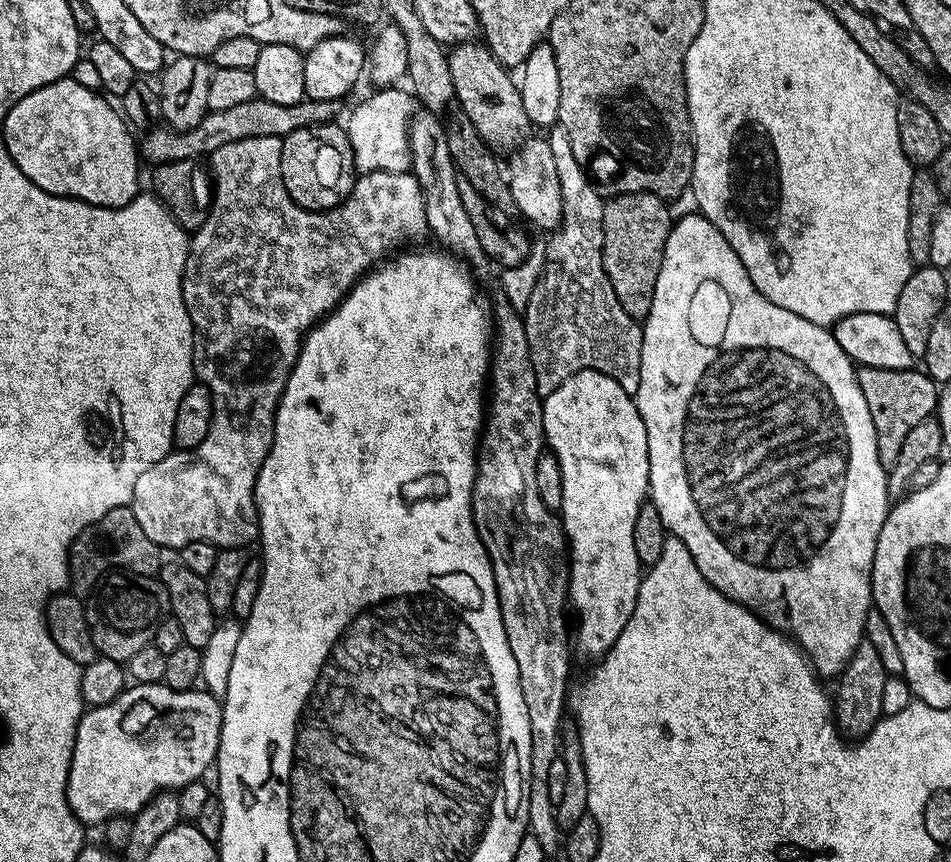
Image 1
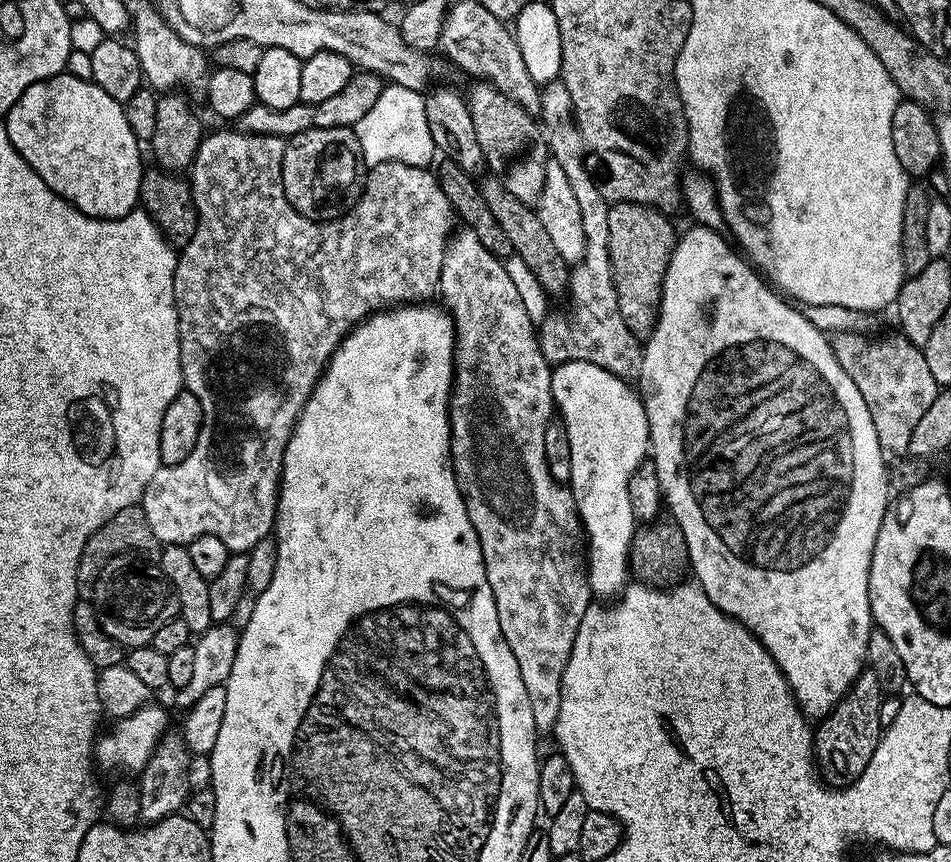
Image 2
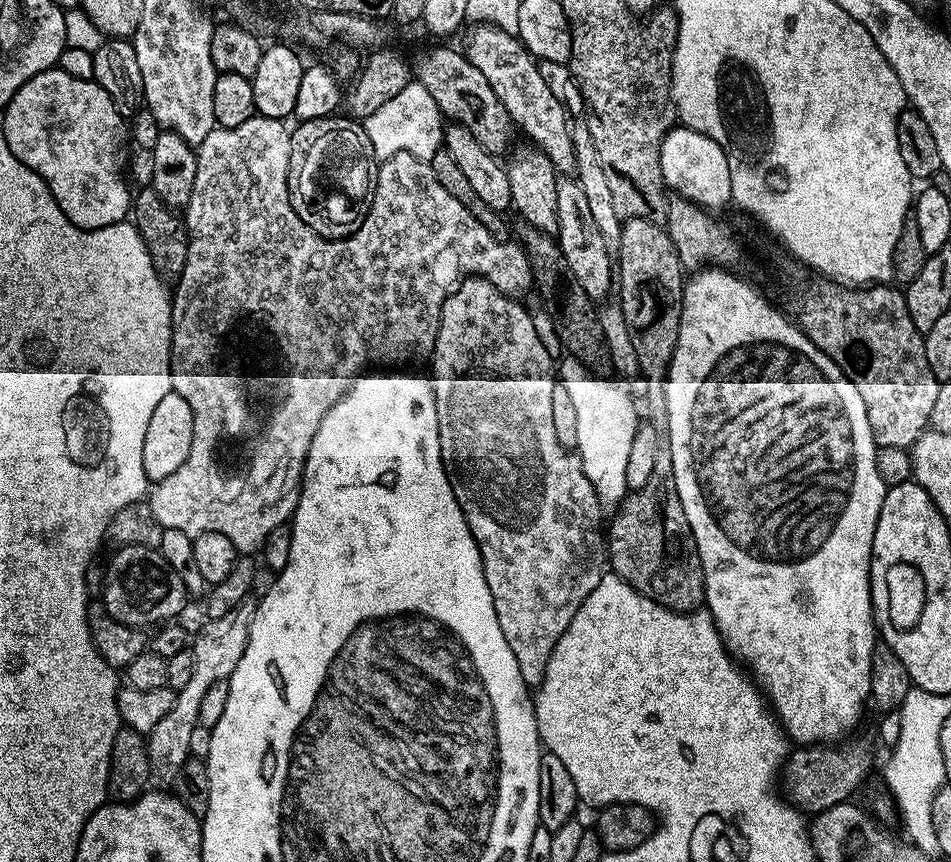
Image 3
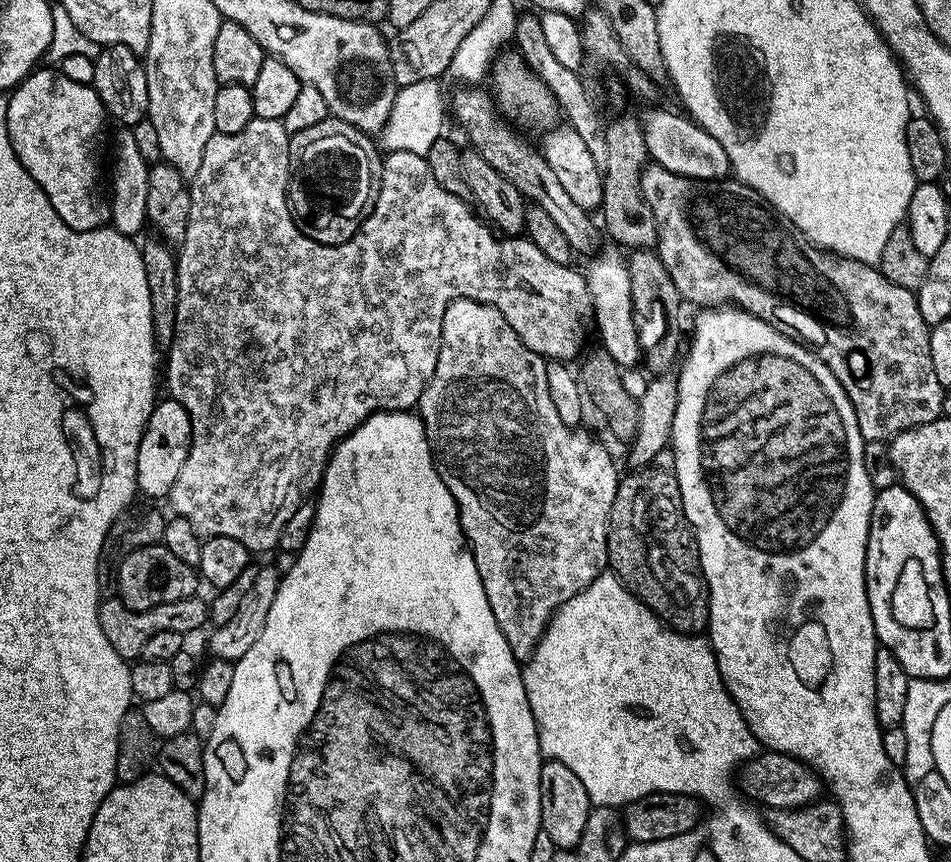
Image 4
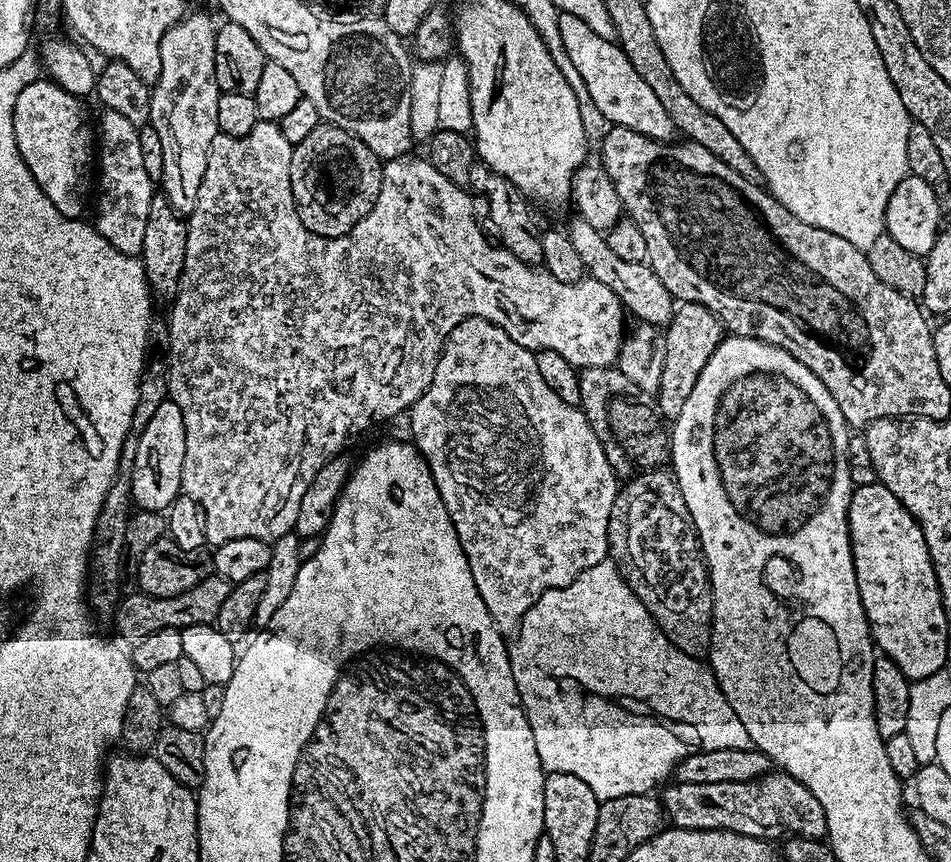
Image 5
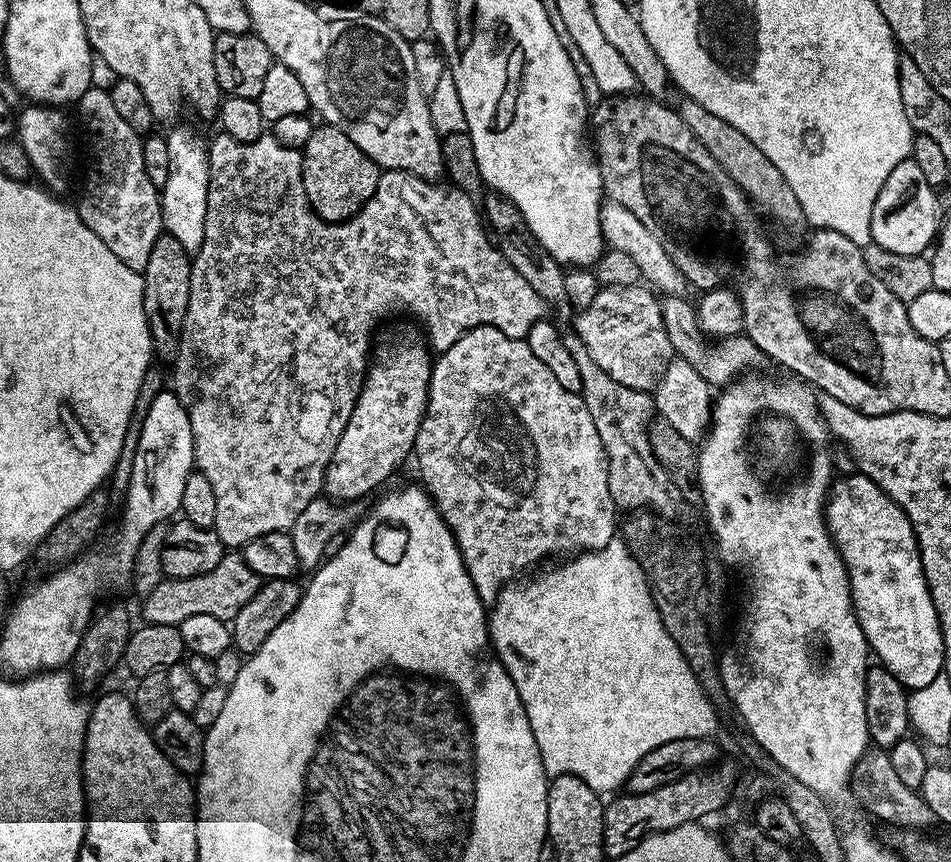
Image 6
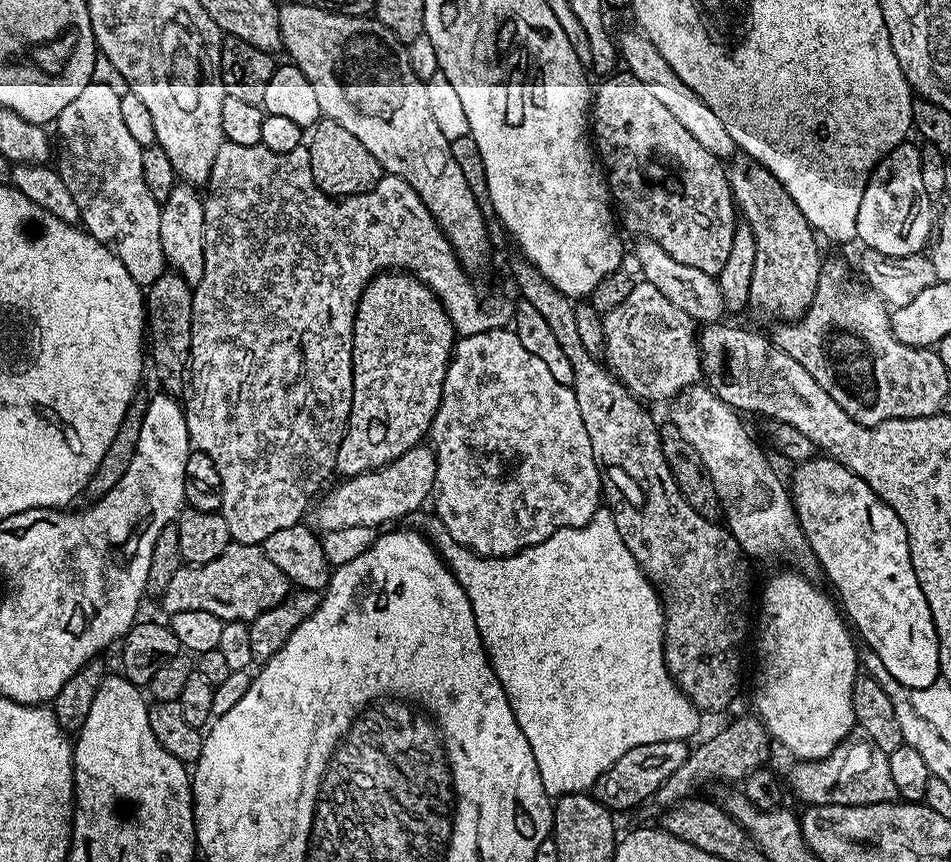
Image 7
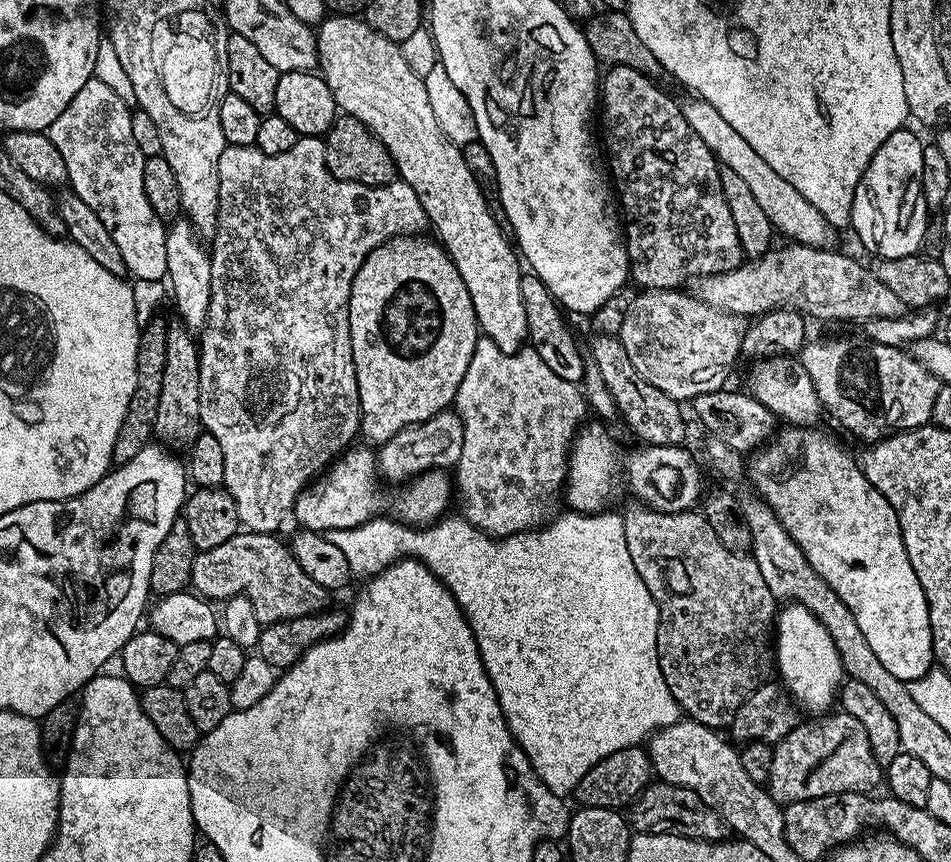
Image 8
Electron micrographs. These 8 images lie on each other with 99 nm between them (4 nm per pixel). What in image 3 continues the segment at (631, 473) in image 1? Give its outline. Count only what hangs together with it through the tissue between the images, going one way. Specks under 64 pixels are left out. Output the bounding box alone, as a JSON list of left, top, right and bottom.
[558,358,638,505]

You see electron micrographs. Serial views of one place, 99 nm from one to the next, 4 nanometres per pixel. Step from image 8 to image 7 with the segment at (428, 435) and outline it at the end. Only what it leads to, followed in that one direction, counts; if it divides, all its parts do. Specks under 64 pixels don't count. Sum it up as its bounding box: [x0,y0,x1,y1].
[311,446,436,533]

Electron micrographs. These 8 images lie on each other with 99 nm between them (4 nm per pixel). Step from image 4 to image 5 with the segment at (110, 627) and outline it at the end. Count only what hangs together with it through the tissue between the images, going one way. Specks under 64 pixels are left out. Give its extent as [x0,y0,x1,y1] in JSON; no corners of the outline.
[114,574,232,642]

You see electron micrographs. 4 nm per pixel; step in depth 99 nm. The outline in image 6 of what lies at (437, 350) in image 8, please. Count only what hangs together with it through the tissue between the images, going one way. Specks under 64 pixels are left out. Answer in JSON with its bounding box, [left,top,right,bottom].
[322,340,434,502]

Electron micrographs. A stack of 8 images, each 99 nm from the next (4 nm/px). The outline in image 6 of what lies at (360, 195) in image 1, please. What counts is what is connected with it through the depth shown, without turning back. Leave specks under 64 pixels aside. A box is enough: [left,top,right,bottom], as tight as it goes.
[170,134,674,549]

